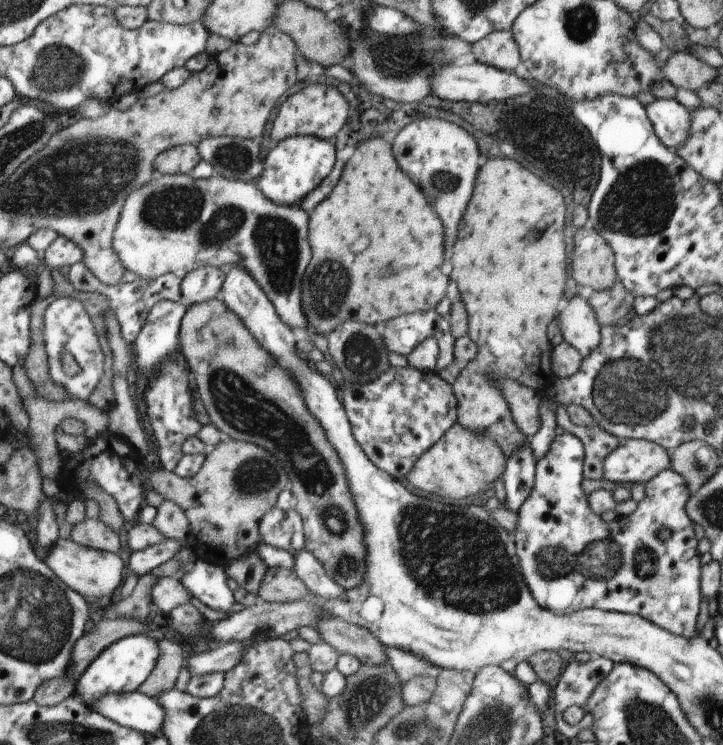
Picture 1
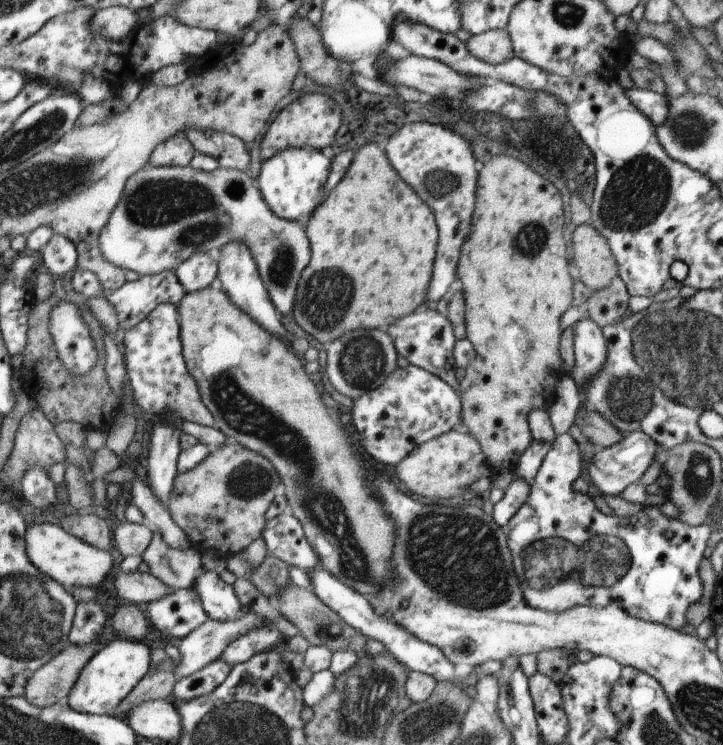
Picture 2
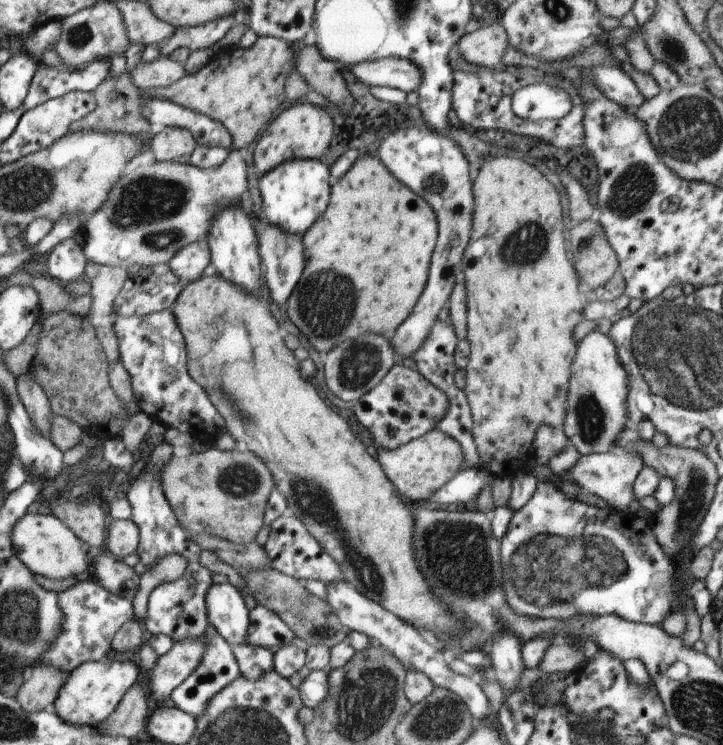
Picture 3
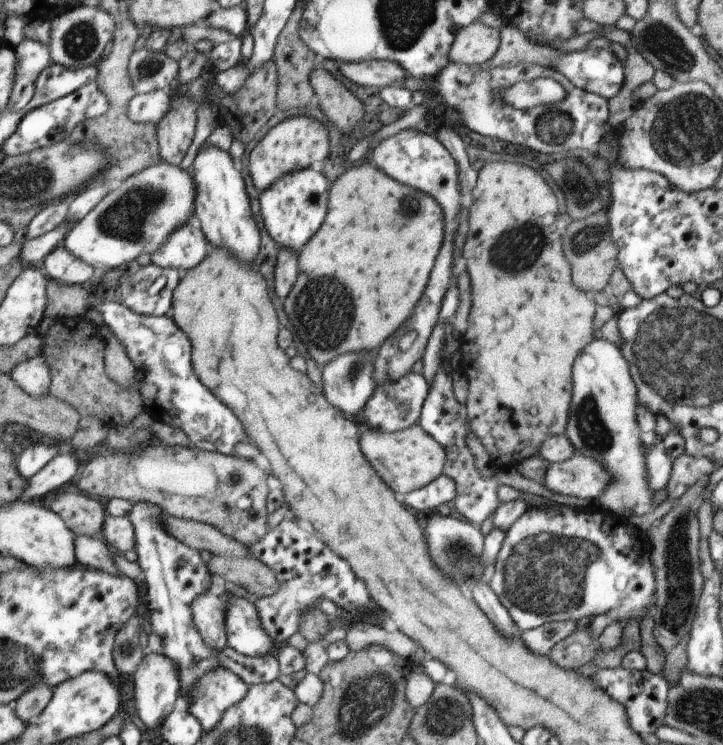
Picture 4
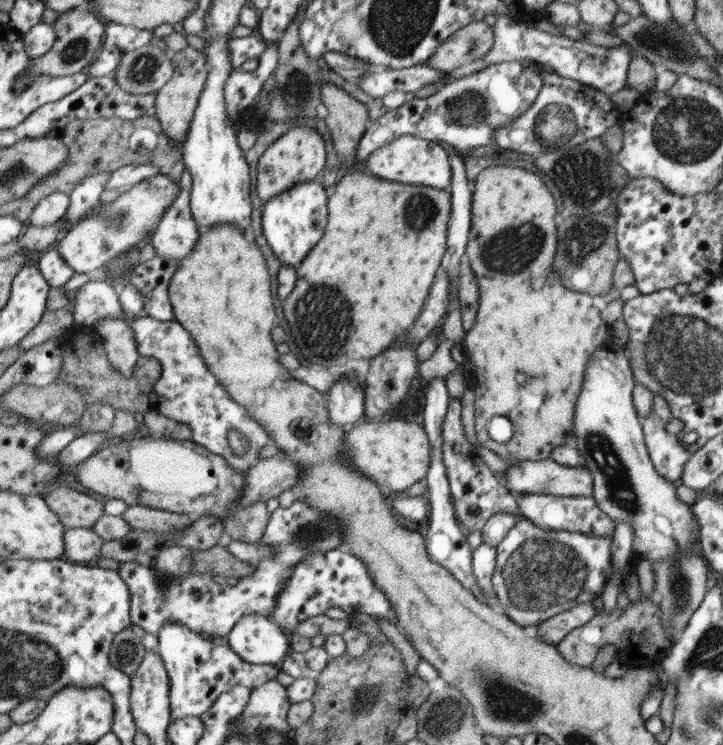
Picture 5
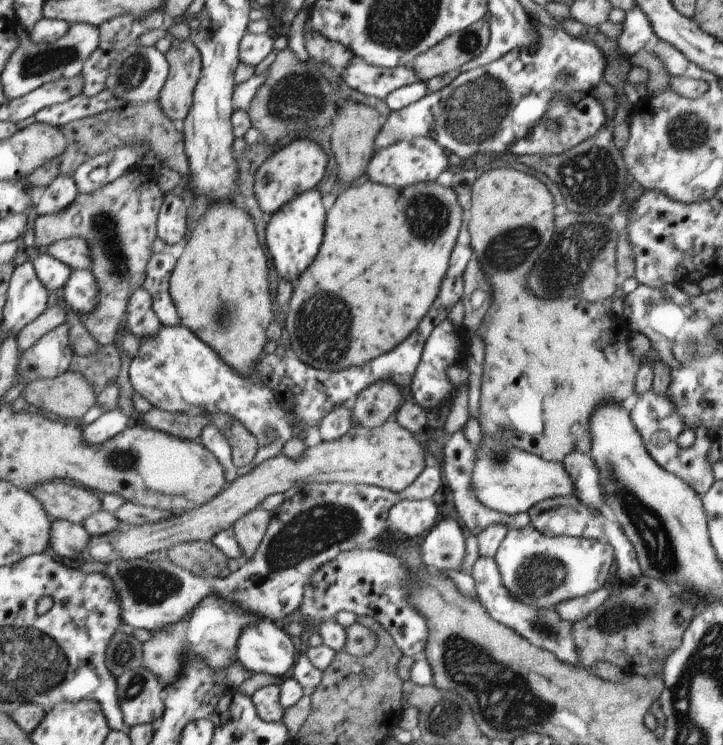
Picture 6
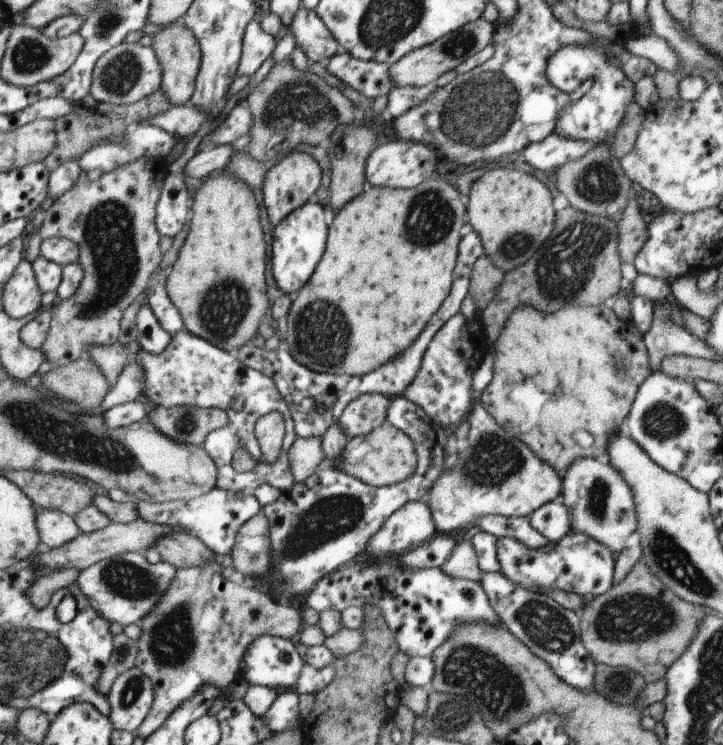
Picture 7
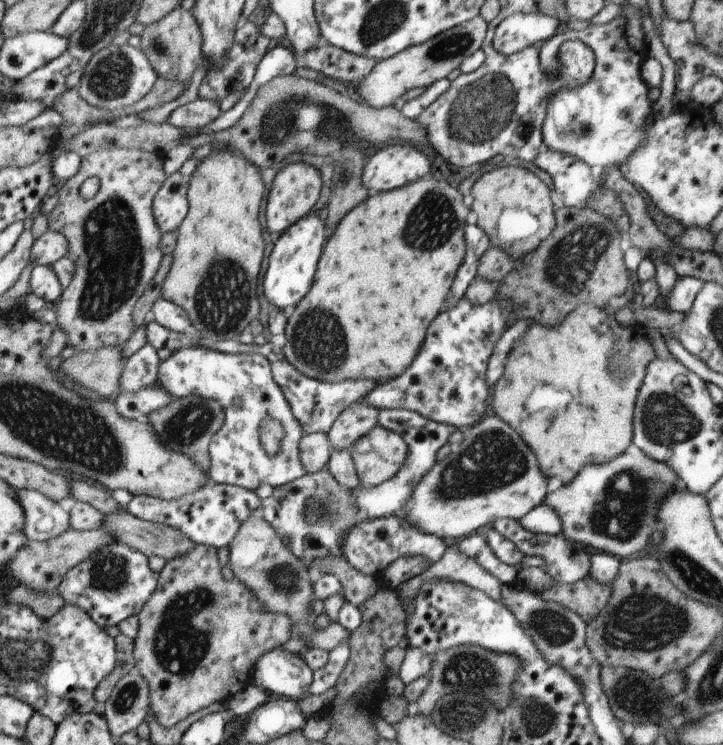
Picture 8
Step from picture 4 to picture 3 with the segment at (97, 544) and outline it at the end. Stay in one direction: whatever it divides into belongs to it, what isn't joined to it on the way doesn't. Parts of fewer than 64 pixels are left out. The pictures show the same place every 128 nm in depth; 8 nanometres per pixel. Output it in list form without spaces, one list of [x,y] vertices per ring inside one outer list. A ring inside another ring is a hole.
[[[107,548],[92,550],[92,575],[117,596],[134,599],[140,588],[140,576],[133,568],[112,555]]]

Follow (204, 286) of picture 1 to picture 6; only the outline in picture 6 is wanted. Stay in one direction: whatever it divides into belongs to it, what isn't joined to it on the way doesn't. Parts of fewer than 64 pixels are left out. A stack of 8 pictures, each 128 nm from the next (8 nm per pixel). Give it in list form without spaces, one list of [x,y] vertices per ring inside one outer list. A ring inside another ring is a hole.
[[[168,194],[158,214],[158,236],[165,243],[175,245],[186,234],[186,204],[180,196]]]

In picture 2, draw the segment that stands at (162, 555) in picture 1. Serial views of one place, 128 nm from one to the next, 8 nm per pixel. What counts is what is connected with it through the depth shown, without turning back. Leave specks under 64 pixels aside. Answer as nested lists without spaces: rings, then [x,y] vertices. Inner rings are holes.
[[[136,478],[136,480],[132,480],[130,482],[130,502],[144,514],[144,525],[156,527],[158,526],[158,529],[160,532],[162,532],[162,536],[164,539],[164,542],[168,544],[168,546],[171,546],[172,548],[175,548],[176,550],[186,550],[191,547],[189,539],[187,538],[187,535],[185,532],[172,520],[172,517],[170,516],[170,512],[167,508],[167,506],[160,502],[154,494],[152,494],[152,490],[150,490],[149,486],[145,483],[143,483],[142,479]]]

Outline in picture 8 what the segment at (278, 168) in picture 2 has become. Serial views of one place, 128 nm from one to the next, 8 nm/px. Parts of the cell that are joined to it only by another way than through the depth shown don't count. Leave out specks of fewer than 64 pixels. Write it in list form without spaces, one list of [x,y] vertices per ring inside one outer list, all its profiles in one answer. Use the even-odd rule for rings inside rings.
[[[312,212],[312,216],[304,216],[304,219],[292,224],[287,232],[274,240],[274,250],[268,258],[268,268],[266,268],[264,286],[262,286],[264,288],[262,292],[272,306],[289,314],[306,296],[306,292],[310,290],[314,281],[314,272],[322,254],[324,240],[326,240],[326,228],[322,220],[316,216],[316,212]]]

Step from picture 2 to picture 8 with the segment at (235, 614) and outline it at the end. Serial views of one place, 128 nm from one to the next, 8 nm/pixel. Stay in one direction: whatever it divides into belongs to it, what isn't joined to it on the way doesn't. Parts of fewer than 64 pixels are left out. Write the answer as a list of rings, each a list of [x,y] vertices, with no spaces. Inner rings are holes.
[[[274,648],[266,652],[255,665],[256,685],[266,688],[272,694],[286,696],[296,702],[308,696],[311,688],[312,670],[298,654],[284,652],[284,648]]]

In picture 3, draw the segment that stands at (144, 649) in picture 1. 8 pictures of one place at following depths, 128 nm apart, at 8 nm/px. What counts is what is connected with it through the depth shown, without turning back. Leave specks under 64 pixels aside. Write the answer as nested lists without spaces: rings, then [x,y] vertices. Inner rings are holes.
[[[113,656],[101,662],[88,662],[80,666],[65,682],[53,710],[70,725],[98,727],[110,719],[126,692],[137,682],[140,671],[136,660],[116,662]]]

